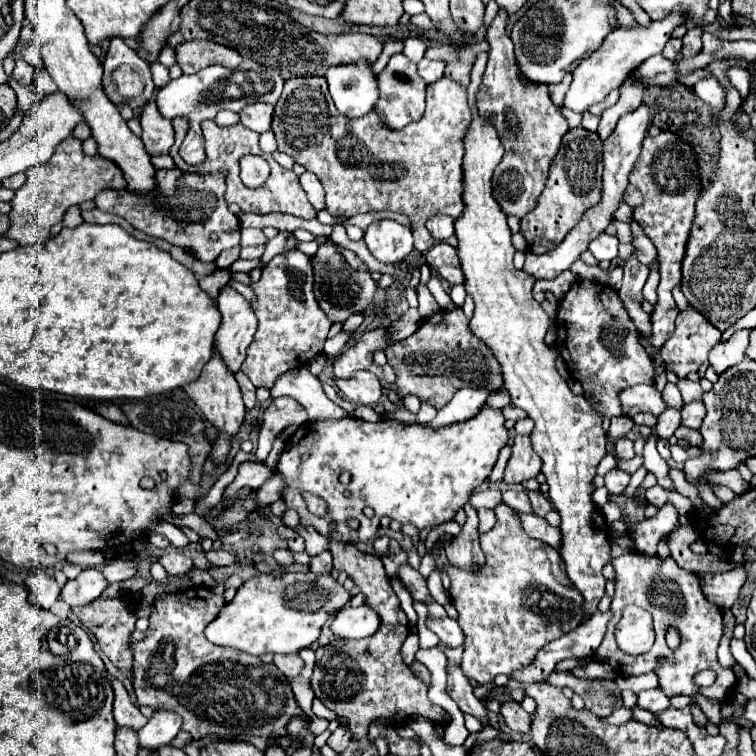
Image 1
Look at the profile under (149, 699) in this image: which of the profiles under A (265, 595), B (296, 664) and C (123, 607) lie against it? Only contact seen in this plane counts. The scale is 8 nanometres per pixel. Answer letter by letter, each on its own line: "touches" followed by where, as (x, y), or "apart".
A: touches (222, 645)
B: touches (280, 670)
C: touches (132, 655)

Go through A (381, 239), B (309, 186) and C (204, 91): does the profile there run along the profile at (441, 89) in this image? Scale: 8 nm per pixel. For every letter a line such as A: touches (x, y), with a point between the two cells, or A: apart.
A: touches (412, 238)
B: touches (321, 185)
C: touches (281, 93)

